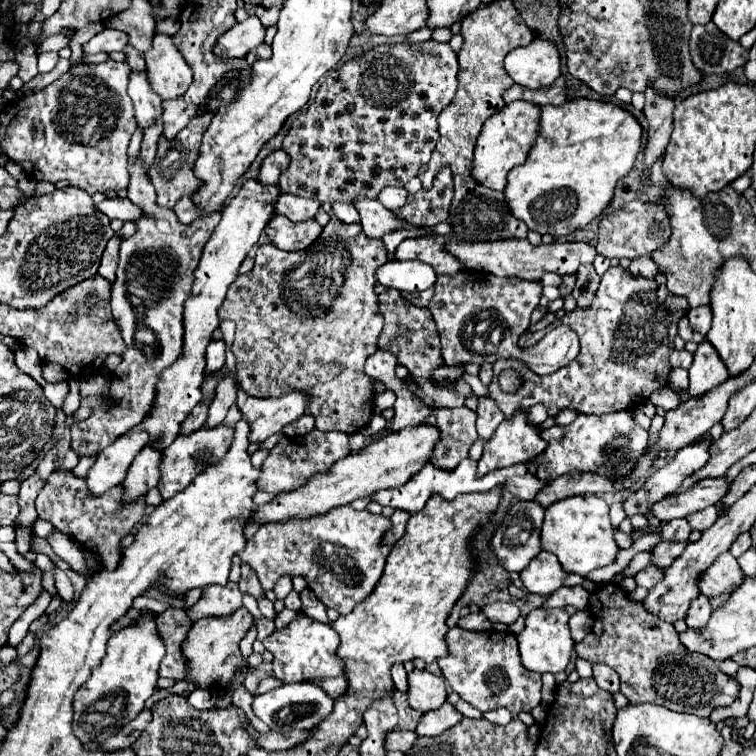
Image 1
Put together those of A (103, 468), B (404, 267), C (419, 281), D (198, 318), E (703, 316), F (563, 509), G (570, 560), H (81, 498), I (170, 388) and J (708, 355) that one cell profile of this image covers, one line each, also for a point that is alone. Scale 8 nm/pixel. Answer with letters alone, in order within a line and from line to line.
A
B C
D I
E
F G
H
J

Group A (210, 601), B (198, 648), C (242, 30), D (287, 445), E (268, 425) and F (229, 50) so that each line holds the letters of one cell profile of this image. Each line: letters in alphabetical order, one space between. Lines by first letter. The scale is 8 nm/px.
A
B
C F
D
E

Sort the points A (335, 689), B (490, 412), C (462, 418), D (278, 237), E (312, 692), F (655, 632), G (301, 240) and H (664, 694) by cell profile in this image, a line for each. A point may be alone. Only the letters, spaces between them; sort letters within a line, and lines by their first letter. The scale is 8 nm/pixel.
A
B
C
D G
E
F H

